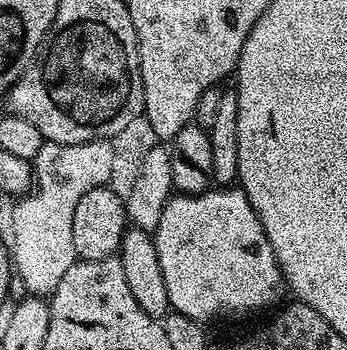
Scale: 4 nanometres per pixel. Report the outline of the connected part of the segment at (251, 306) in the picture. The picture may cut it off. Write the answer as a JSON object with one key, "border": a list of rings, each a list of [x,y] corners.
{"border":[[[211,187],[205,193],[171,196],[152,236],[160,271],[164,271],[164,288],[168,291],[171,310],[188,319],[207,323],[213,317],[230,317],[233,313],[273,310],[283,300],[282,293],[287,292],[272,243],[264,235],[264,223],[260,223],[260,215],[252,211],[252,203],[248,203],[248,195],[240,187]]]}

